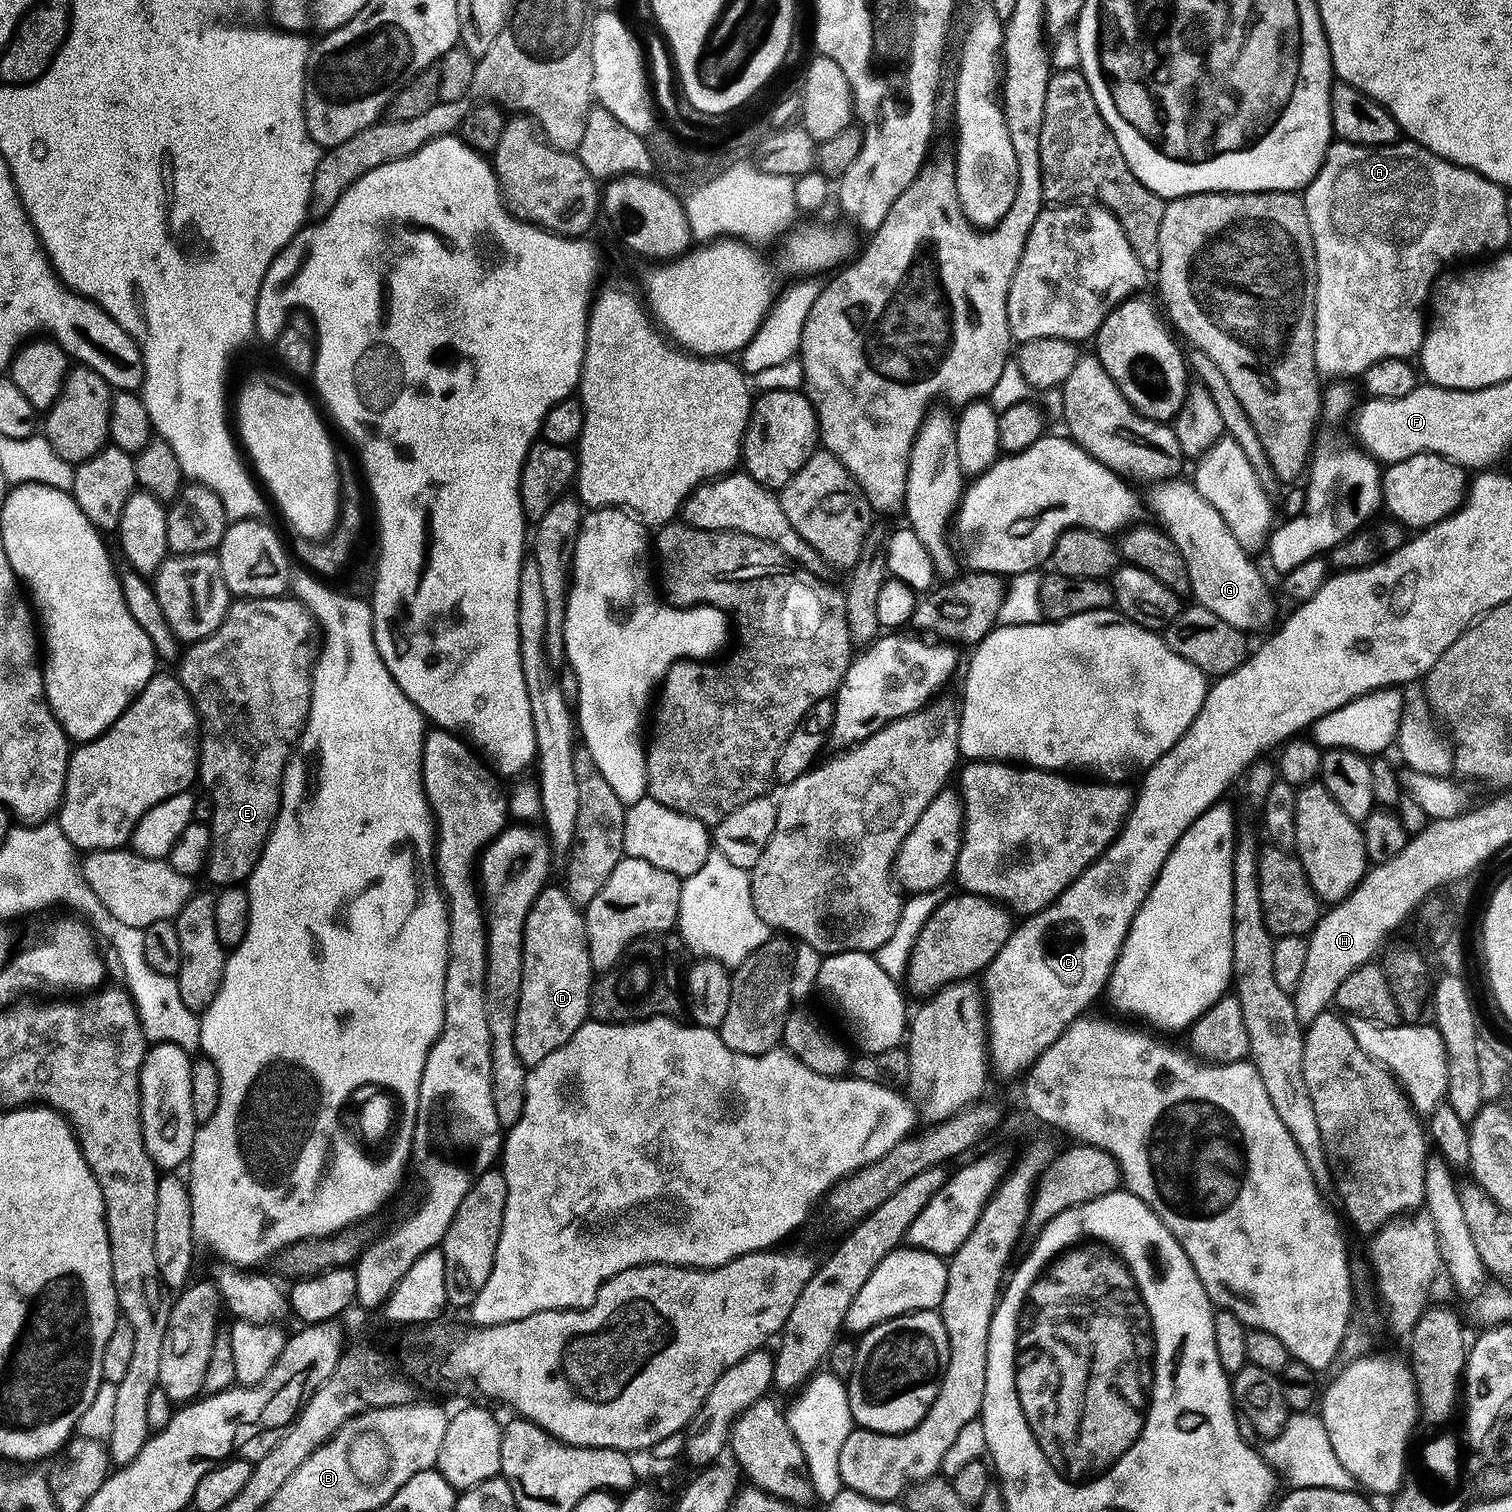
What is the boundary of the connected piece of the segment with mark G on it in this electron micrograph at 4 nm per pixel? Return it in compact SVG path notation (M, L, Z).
M1173 478L1161 483L1152 493L1146 496L1146 504L1160 515L1159 523L1168 537L1182 550L1182 558L1186 558L1186 570L1190 570L1191 595L1196 596L1195 603L1199 607L1210 610L1222 618L1222 622L1230 622L1230 626L1239 628L1245 634L1252 634L1255 628L1264 628L1276 616L1276 604L1268 593L1268 584L1262 573L1256 569L1253 557L1240 545L1238 538L1230 534L1230 526L1222 522L1222 514L1198 494L1195 483L1184 481L1184 478Z

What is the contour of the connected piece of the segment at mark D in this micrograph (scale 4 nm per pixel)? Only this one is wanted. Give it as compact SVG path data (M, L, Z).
M545 886L534 898L524 923L522 990L516 1011L514 1046L526 1066L554 1054L590 1016L594 969L586 938L583 911L563 887Z

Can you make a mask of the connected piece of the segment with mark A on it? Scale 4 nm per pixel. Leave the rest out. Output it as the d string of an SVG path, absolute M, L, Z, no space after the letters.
M1336 142L1329 147L1324 156L1324 164L1318 174L1303 189L1306 218L1310 222L1310 234L1314 238L1316 251L1316 308L1426 308L1434 291L1438 277L1445 271L1447 264L1455 260L1464 260L1467 256L1496 254L1508 244L1508 224L1510 217L1506 214L1506 202L1509 197L1505 189L1492 180L1486 179L1469 168L1463 168L1449 160L1435 156L1421 144L1397 142L1386 144L1383 148L1364 148L1361 144Z

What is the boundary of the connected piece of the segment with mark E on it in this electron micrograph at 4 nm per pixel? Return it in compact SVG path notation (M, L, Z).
M236 598L229 603L226 618L218 630L189 643L179 657L180 685L191 696L196 715L200 717L198 780L208 787L207 795L214 802L214 816L210 823L212 846L206 877L220 888L243 885L251 876L280 812L284 769L300 743L310 710L312 665L318 655L317 649L312 649L312 632L314 636L314 618L308 607L295 598Z

